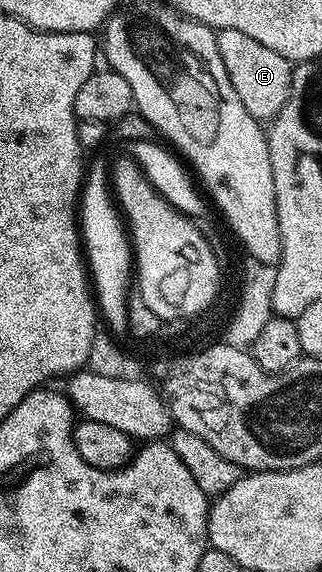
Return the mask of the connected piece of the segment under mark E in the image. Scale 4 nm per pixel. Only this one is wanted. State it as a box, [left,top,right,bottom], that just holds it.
[217,30,292,120]

